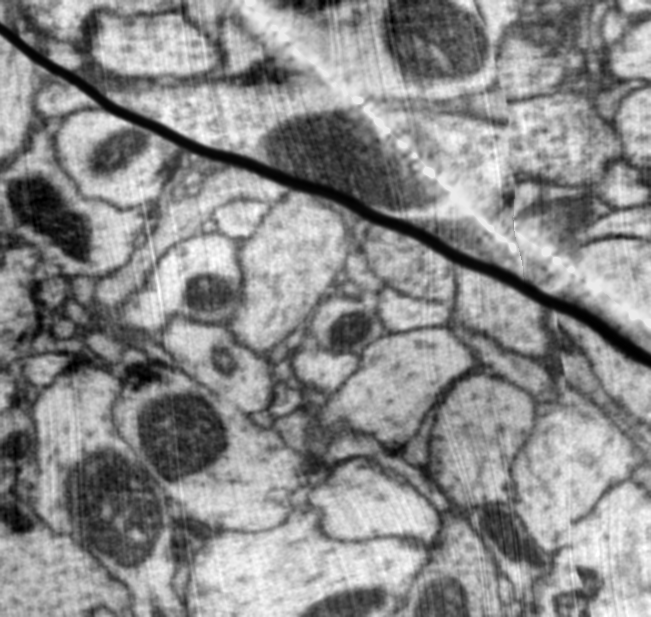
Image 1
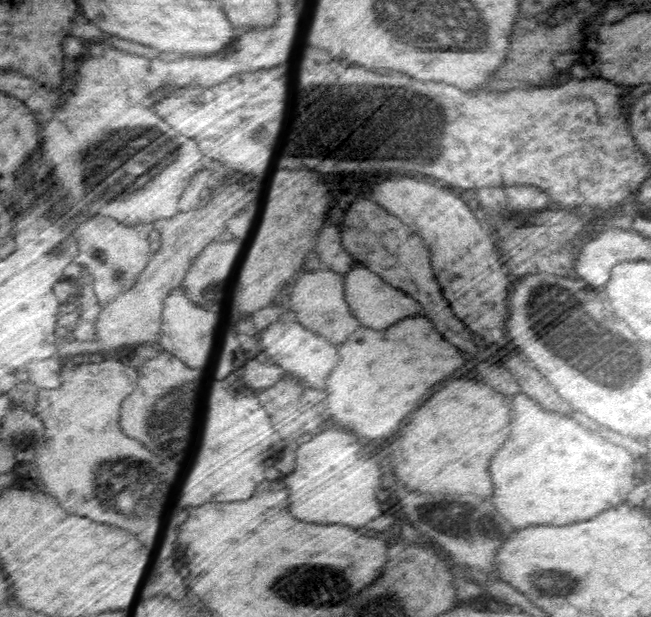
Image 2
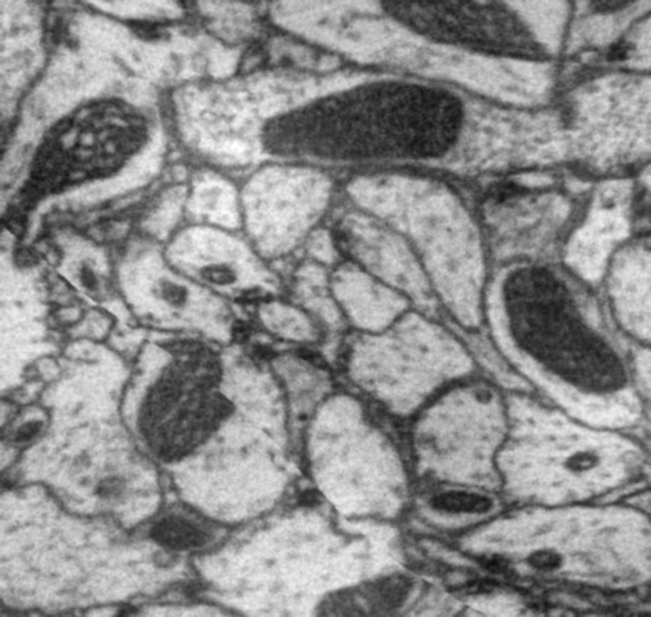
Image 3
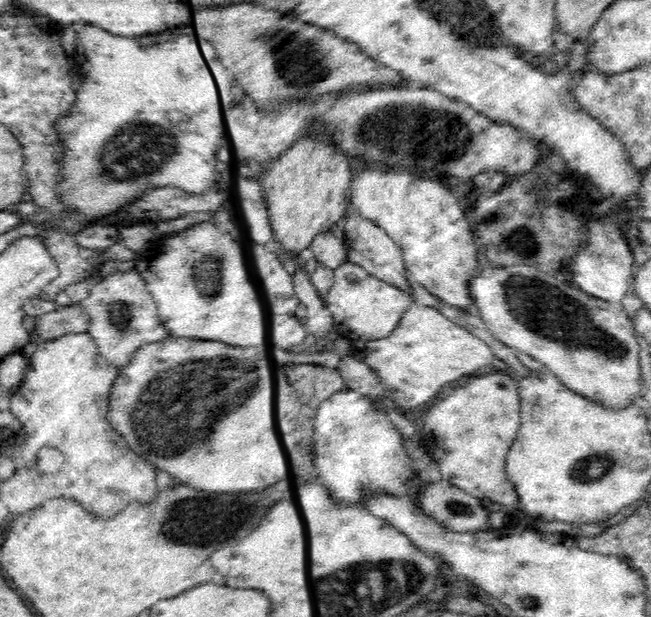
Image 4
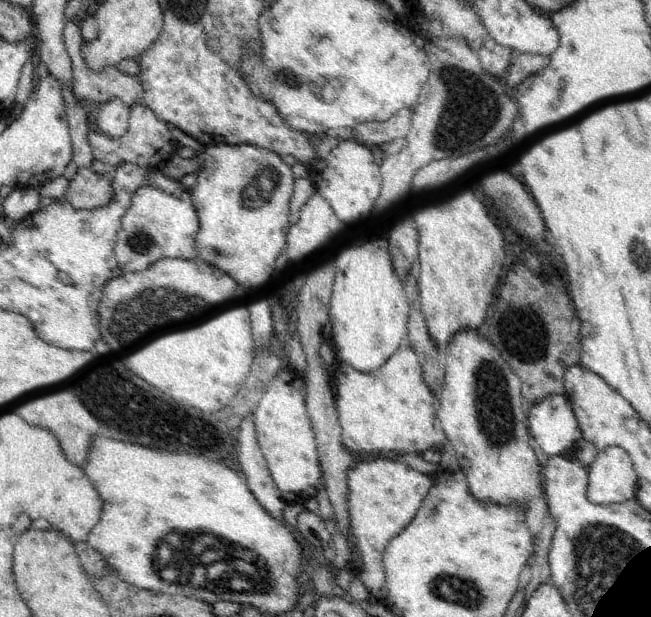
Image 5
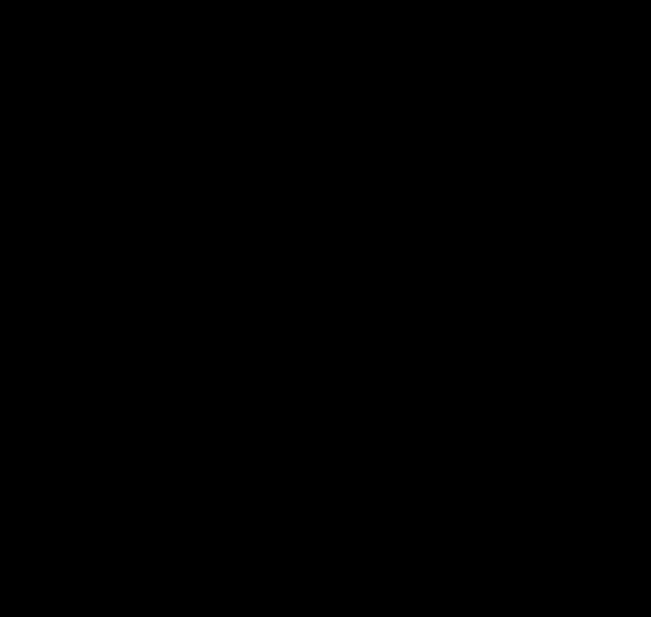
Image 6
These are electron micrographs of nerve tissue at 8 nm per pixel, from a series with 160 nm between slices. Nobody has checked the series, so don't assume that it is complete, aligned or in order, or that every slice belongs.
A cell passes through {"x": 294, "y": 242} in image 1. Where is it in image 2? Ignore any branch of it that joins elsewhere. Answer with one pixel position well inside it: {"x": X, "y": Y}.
{"x": 281, "y": 210}

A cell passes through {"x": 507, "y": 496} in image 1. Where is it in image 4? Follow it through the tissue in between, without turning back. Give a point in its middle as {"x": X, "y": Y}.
{"x": 471, "y": 433}

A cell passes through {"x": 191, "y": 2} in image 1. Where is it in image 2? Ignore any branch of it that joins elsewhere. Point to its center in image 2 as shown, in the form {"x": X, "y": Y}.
{"x": 247, "y": 9}

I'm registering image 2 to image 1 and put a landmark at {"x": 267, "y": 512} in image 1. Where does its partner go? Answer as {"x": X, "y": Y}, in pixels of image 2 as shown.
{"x": 232, "y": 483}

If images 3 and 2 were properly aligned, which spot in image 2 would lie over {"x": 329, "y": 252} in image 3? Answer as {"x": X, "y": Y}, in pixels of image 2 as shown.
{"x": 342, "y": 247}

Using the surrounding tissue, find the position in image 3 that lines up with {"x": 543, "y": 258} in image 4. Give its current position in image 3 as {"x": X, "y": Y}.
{"x": 535, "y": 237}

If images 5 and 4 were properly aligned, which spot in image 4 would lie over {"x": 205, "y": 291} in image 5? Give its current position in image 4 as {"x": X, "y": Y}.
{"x": 210, "y": 354}

